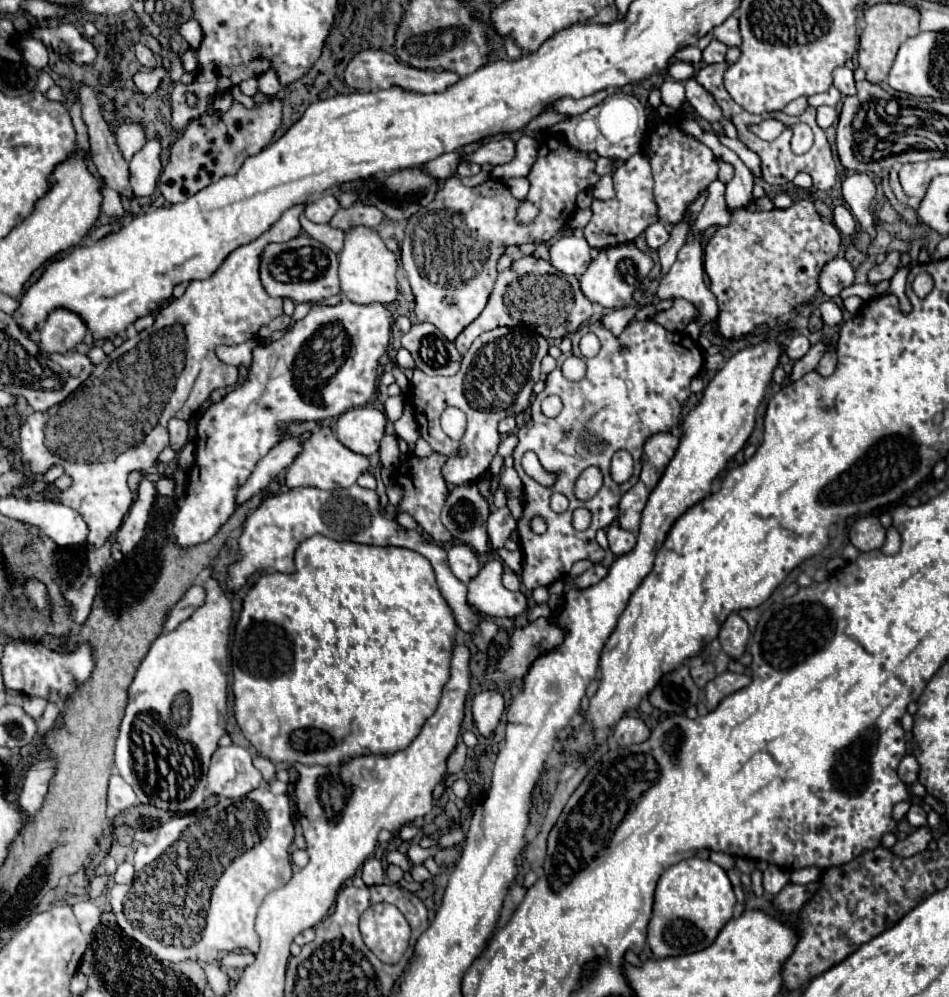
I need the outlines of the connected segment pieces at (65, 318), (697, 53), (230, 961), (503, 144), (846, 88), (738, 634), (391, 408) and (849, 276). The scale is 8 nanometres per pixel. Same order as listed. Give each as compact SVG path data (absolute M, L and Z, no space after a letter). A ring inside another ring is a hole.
M55 310L39 332L39 348L45 354L65 354L87 334L85 322L67 310Z
M687 46L687 48L683 48L683 50L677 52L677 60L689 62L693 66L699 66L702 61L702 51L697 46Z
M231 952L221 958L223 968L237 968L237 970L243 970L251 962L253 962L253 954L233 954Z
M497 138L491 140L483 146L479 146L475 152L471 154L463 154L459 162L463 164L491 164L491 166L499 166L499 164L507 164L509 160L513 160L515 156L515 144L509 138Z
M839 66L833 70L833 86L843 94L843 96L849 96L849 94L855 94L855 80L853 80L853 72L847 68L847 66Z
M731 614L723 622L721 632L719 632L719 642L721 642L721 648L725 650L725 654L731 658L739 658L745 652L747 638L749 638L747 622L739 614Z
M389 396L385 400L385 416L387 420L397 420L403 414L403 396Z
M845 258L829 260L819 274L819 288L827 296L837 296L845 286L851 286L855 280L855 270Z

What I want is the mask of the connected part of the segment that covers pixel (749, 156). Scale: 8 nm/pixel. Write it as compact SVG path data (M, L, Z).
M719 130L717 132L717 136L719 136L719 142L723 144L723 146L727 146L727 148L731 148L741 160L743 160L743 164L759 178L761 176L761 168L759 168L759 156L755 154L755 152L751 152L739 138L727 138L725 136L725 130Z

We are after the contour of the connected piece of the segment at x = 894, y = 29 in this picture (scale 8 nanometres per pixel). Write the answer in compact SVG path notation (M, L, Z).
M875 4L871 8L865 10L865 28L861 32L859 38L859 66L865 70L867 80L873 84L881 84L883 80L887 80L887 74L893 66L895 54L899 50L899 46L909 38L909 36L917 36L919 34L919 10L905 6L905 4Z

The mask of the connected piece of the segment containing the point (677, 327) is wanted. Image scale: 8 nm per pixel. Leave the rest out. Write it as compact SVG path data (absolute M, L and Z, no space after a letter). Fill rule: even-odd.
M677 298L673 308L671 310L663 310L661 314L653 316L653 320L661 326L665 326L667 330L671 332L681 332L685 330L685 326L693 320L699 318L699 312L697 308L689 302L689 300L683 300L683 298Z

